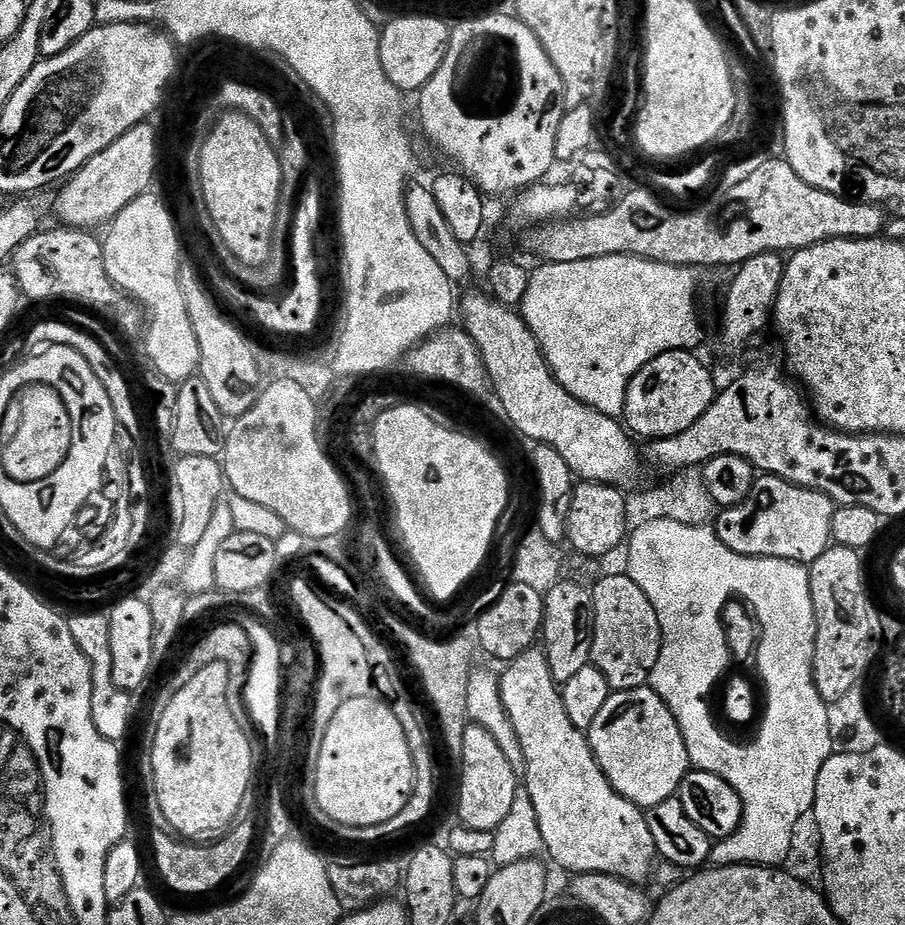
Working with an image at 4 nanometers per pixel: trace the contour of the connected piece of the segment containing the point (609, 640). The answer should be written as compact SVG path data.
M604 574L591 589L594 622L592 623L591 667L602 670L612 692L645 687L664 645L658 614L648 595L631 576Z

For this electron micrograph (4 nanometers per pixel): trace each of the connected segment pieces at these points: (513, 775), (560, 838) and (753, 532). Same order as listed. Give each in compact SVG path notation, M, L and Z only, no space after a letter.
M469 723L465 728L458 756L461 760L459 823L472 830L495 832L502 818L510 814L510 806L514 806L514 798L518 794L518 773L502 752L502 746L498 746L498 742L490 734L490 730L478 724Z
M543 647L527 648L517 660L511 661L505 668L508 669L505 670L504 676L502 672L499 677L500 693L508 717L522 742L522 750L526 754L528 768L522 776L523 779L528 779L526 792L534 802L544 847L547 855L552 855L551 863L567 869L572 874L579 872L610 874L620 880L627 880L630 884L643 885L645 883L643 880L653 875L654 865L658 860L654 834L650 834L645 809L617 792L604 771L600 769L592 747L588 744L587 735L580 732L578 726L574 726L574 722L570 722L561 685L557 684L550 674L548 655L544 653Z
M761 475L746 502L725 508L719 514L721 540L734 554L754 558L778 558L810 566L833 543L836 503L818 490L803 488L777 476Z

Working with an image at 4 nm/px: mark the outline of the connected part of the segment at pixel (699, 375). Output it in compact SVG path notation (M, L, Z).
M692 350L667 352L651 360L633 378L622 417L629 433L637 437L648 436L653 441L666 439L682 434L706 414L717 398L718 385L712 381L711 370L696 355Z

